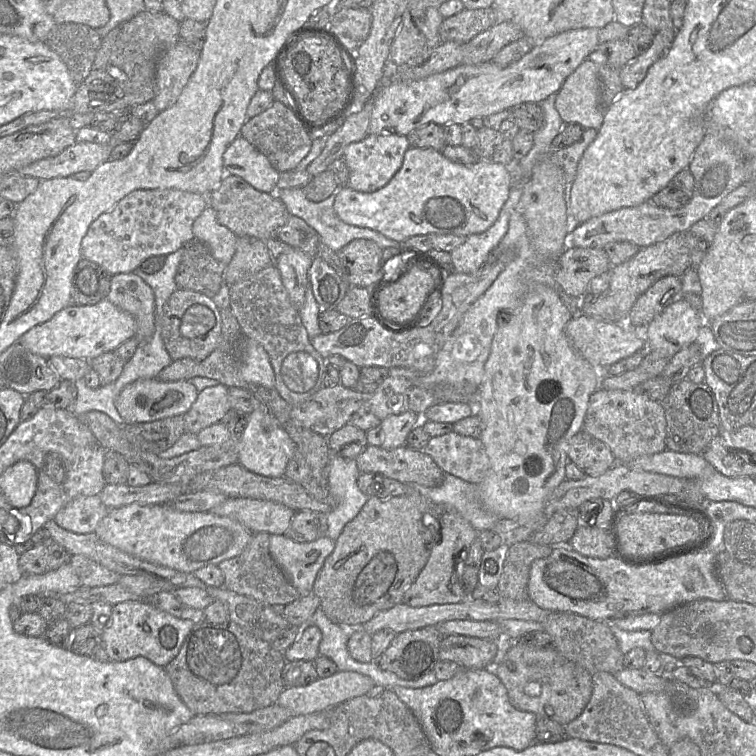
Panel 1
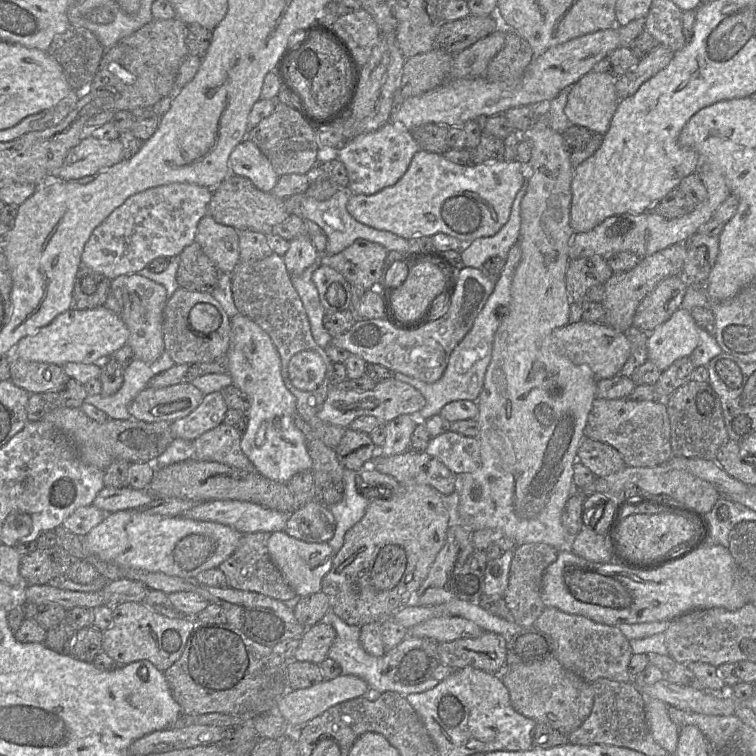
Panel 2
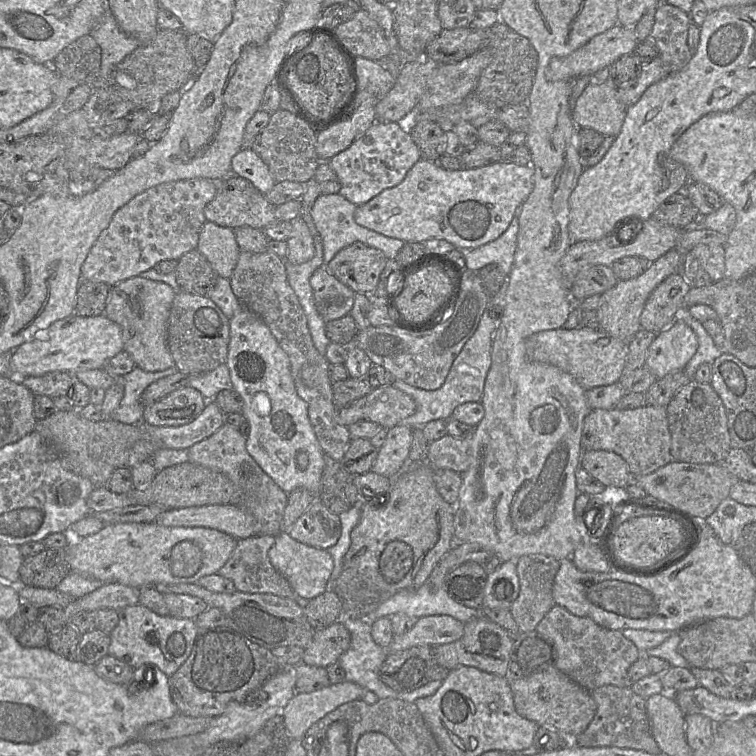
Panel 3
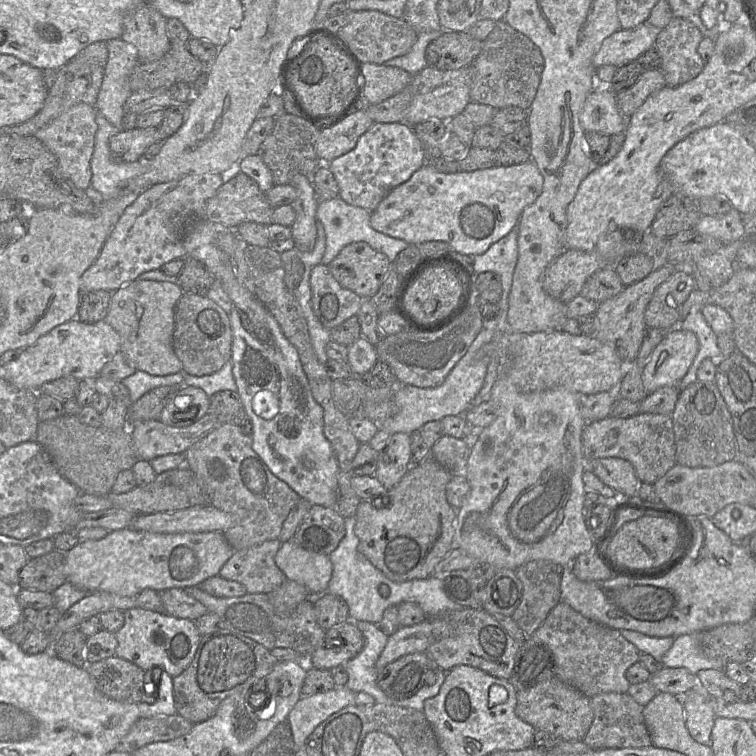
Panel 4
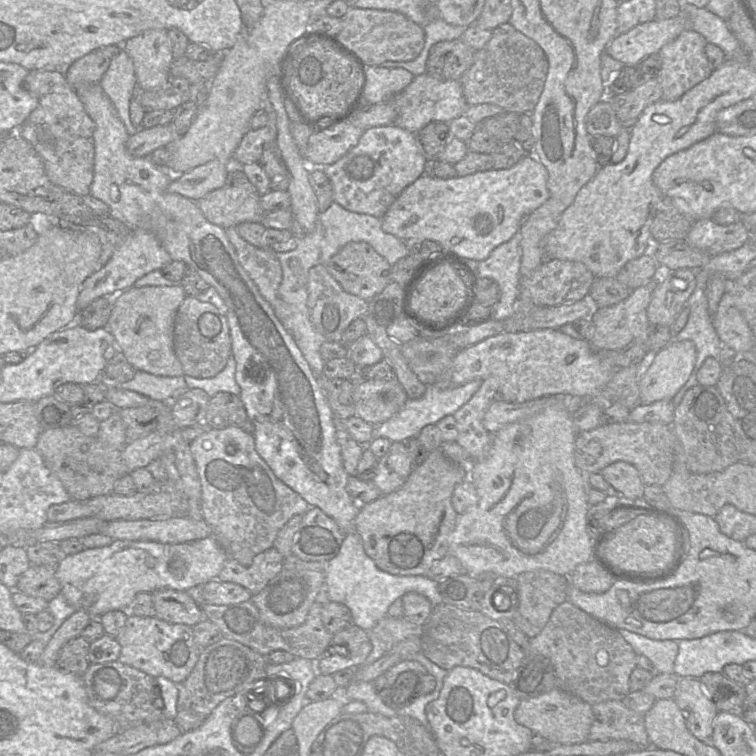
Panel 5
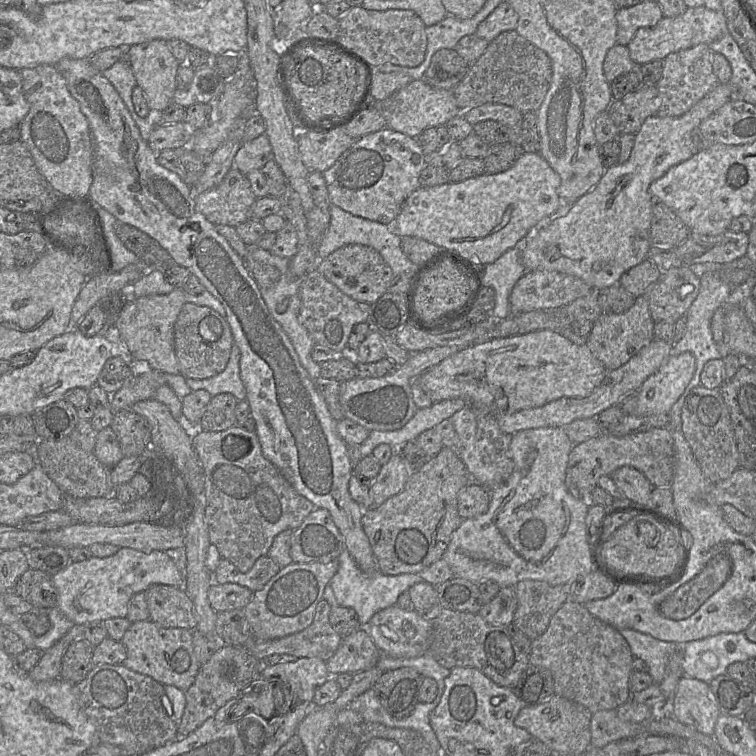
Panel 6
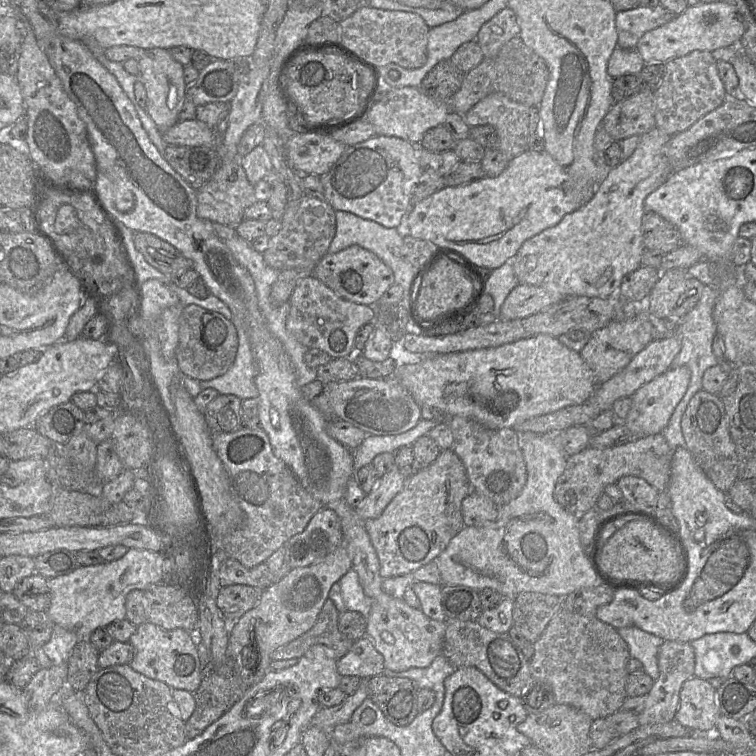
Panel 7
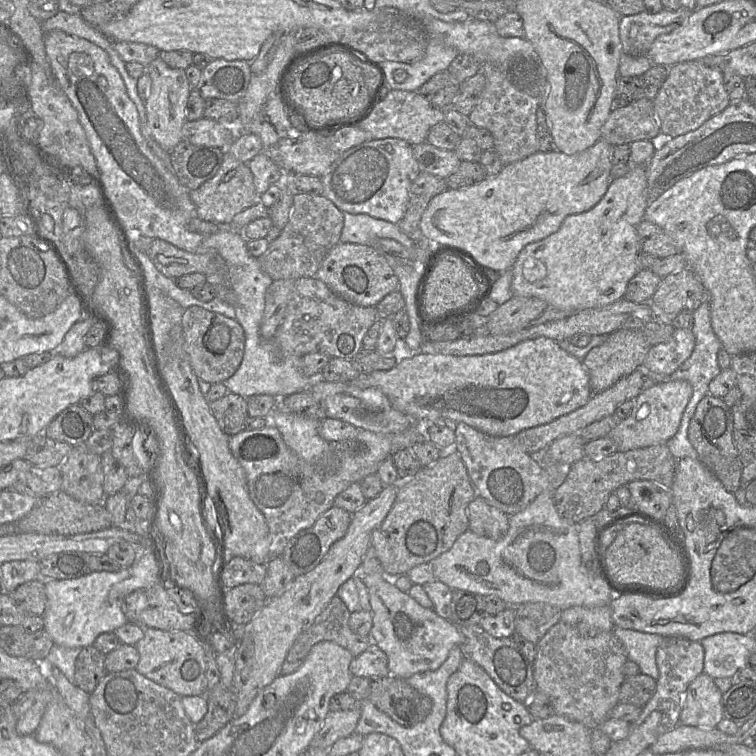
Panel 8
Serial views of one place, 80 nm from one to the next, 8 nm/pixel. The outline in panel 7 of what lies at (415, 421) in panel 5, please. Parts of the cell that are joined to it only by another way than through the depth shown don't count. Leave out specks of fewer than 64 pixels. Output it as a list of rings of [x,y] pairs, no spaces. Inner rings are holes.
[[[421,418],[415,427],[401,434],[367,435],[365,440],[356,449],[353,450],[354,473],[357,470],[359,470],[361,467],[369,463],[372,463],[373,459],[380,453],[385,453],[385,452],[395,453],[397,450],[399,450],[404,446],[413,445],[418,438],[424,435],[428,435],[431,429],[433,429],[437,424],[445,421],[446,419],[447,418],[444,418],[443,420],[439,421],[439,420],[428,420]]]

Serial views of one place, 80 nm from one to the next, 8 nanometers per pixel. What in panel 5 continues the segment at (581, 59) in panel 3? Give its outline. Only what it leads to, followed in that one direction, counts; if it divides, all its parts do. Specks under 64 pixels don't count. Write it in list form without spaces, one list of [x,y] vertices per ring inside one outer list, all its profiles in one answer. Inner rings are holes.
[[[683,16],[667,20],[657,20],[638,24],[628,32],[613,38],[605,47],[605,51],[625,66],[636,66],[645,57],[659,53],[661,48],[675,40],[682,32],[692,30],[691,21]]]

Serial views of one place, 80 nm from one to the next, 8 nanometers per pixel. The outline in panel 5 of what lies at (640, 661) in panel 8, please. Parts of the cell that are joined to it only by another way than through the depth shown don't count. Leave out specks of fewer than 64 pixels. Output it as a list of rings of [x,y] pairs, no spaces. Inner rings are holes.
[[[626,629],[617,630],[638,655],[645,655],[652,661],[657,673],[674,673],[679,650],[675,640],[655,640]]]

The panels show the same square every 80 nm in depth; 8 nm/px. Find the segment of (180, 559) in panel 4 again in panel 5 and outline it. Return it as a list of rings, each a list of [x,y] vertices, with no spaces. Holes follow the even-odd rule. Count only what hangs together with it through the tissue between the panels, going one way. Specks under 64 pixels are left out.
[[[213,535],[179,544],[165,544],[155,541],[114,540],[110,545],[86,548],[83,551],[66,555],[56,567],[56,578],[66,601],[75,610],[85,610],[93,618],[99,618],[112,610],[128,610],[136,594],[152,593],[158,589],[174,589],[195,592],[206,582],[217,578],[228,555]]]

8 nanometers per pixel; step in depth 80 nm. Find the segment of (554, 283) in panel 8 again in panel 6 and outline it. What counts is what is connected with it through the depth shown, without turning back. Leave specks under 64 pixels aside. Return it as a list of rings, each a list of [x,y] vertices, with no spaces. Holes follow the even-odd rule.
[[[718,83],[682,116],[648,117],[635,134],[630,157],[625,163],[606,168],[599,182],[581,196],[566,214],[541,221],[531,233],[527,234],[520,245],[521,262],[526,271],[546,270],[572,275],[586,282],[593,290],[618,284],[624,272],[647,258],[652,246],[650,225],[655,199],[650,194],[650,185],[673,166],[703,150],[703,139],[700,139],[698,126],[732,99],[738,99],[734,98],[734,88],[729,83]]]

